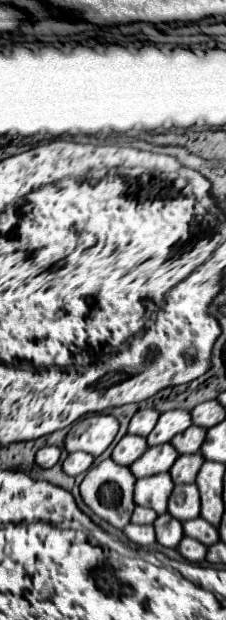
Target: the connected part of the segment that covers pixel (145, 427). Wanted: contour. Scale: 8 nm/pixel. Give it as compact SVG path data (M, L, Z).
M142 408L134 414L130 426L128 426L128 434L140 434L140 436L148 436L156 422L160 418L160 412L156 408Z

